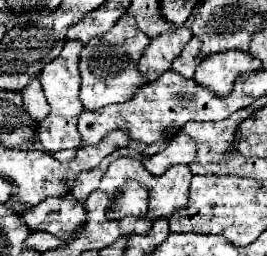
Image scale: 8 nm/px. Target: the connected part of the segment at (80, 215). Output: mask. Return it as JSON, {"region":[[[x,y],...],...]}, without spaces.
{"region":[[[71,196],[47,198],[45,202],[21,212],[23,222],[31,230],[45,230],[53,236],[71,240],[83,228],[87,220],[87,210]]]}

